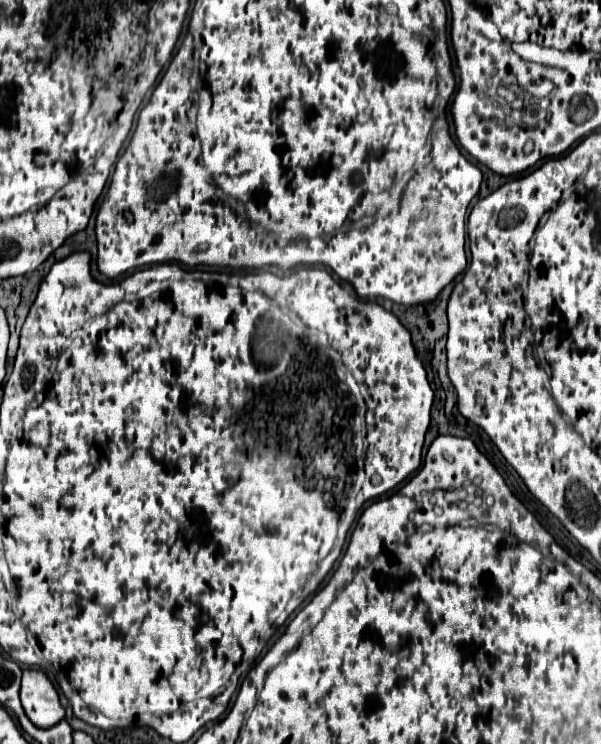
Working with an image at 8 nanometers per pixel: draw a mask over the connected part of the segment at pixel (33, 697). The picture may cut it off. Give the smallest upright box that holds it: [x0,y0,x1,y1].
[21,669,65,727]

